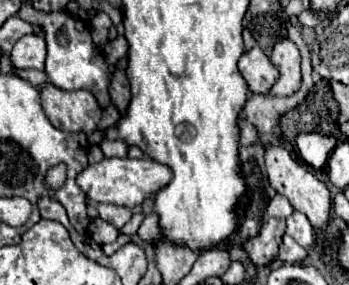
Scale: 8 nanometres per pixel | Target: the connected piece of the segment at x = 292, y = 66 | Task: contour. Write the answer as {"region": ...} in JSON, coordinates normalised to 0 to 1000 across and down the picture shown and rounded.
{"region":[[[808,137],[802,151],[791,151],[774,214],[797,235],[802,249],[802,277],[791,284],[791,298],[774,312],[774,333],[837,333],[860,312],[865,291],[865,263],[860,263],[860,179],[848,165],[842,144],[831,137]]]}

